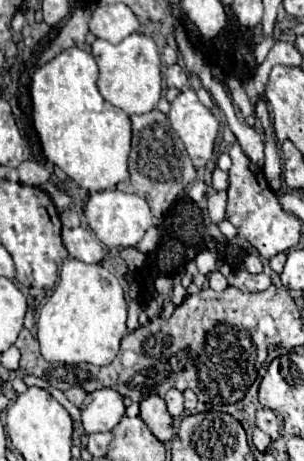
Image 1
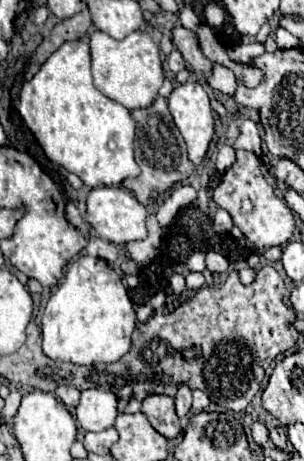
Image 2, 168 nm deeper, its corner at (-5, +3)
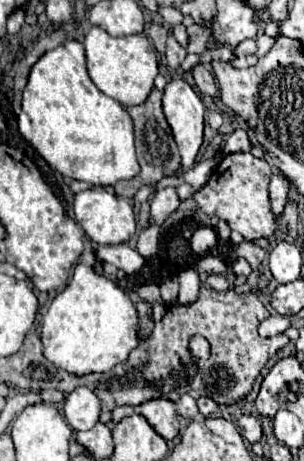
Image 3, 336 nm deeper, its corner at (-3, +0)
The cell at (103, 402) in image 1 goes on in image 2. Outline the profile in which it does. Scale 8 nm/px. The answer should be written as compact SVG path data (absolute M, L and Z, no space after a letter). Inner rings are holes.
M82 390L80 402L76 406L76 420L84 430L104 430L114 426L116 420L116 404L118 398L114 392L102 390Z

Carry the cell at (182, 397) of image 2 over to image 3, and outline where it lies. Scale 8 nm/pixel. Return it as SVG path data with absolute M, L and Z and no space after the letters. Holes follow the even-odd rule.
M182 395L182 399L176 401L176 411L180 417L184 419L192 419L198 415L198 407L196 407L196 401L190 397L190 395Z

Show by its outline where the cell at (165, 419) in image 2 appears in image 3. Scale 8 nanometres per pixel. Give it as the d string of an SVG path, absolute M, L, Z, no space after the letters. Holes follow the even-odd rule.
M150 399L150 401L134 407L134 411L144 415L148 419L148 423L154 427L154 431L158 435L162 435L166 441L174 439L180 431L176 405L168 399Z

